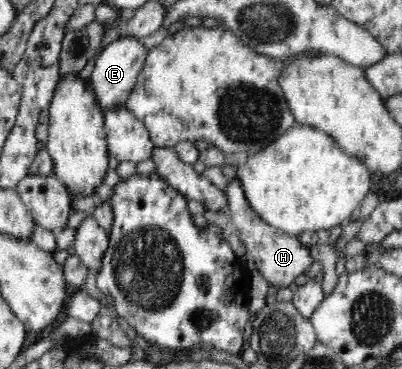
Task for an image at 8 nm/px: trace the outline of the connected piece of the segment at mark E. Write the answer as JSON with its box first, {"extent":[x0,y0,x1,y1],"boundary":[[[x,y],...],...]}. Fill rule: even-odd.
{"extent":[88,37,147,110],"boundary":[[[136,37],[116,38],[106,43],[104,50],[100,50],[88,82],[103,110],[118,108],[125,104],[127,96],[132,92],[136,78],[144,66],[147,52],[145,44]]]}

